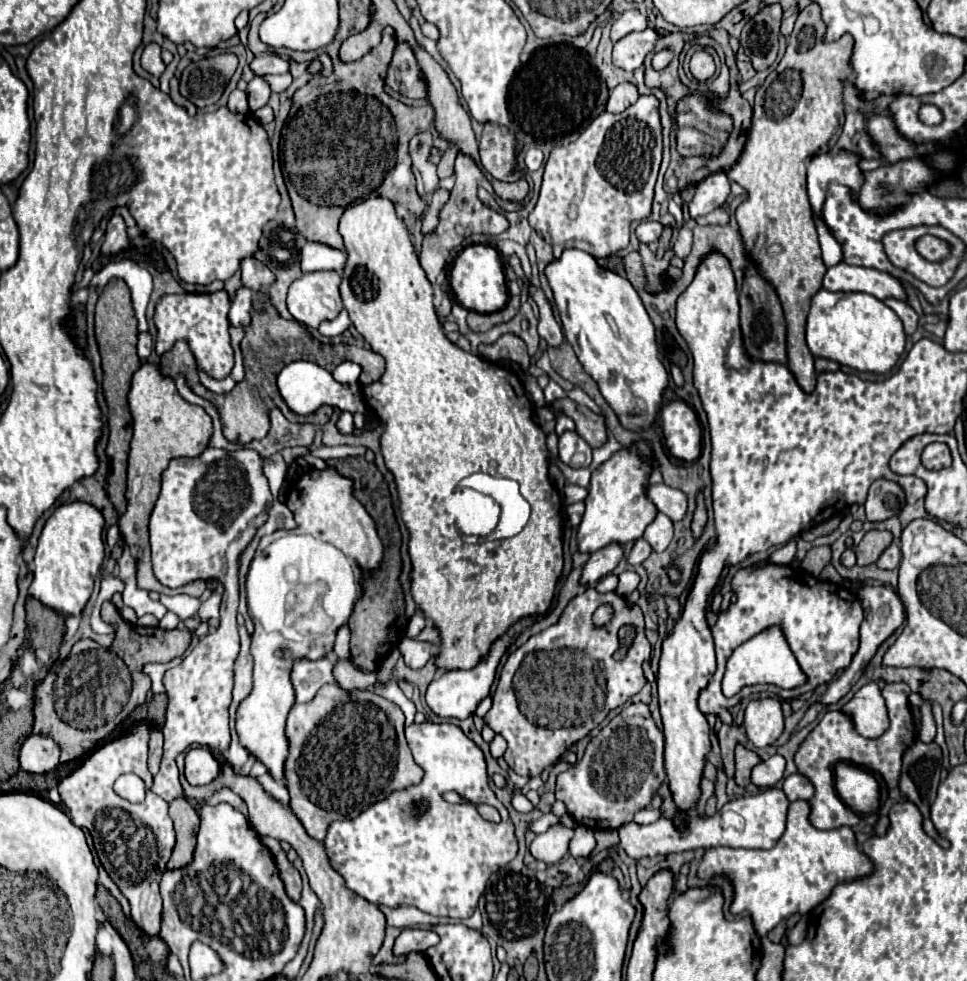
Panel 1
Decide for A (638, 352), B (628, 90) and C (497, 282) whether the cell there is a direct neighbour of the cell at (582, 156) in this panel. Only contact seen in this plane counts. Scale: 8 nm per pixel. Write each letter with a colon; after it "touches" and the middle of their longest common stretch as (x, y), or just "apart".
A: touches (576, 248)
B: touches (624, 109)
C: apart

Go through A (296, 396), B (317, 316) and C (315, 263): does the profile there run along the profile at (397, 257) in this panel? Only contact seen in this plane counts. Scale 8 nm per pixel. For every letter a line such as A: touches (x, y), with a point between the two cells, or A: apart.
A: touches (364, 397)
B: touches (339, 290)
C: touches (344, 261)

